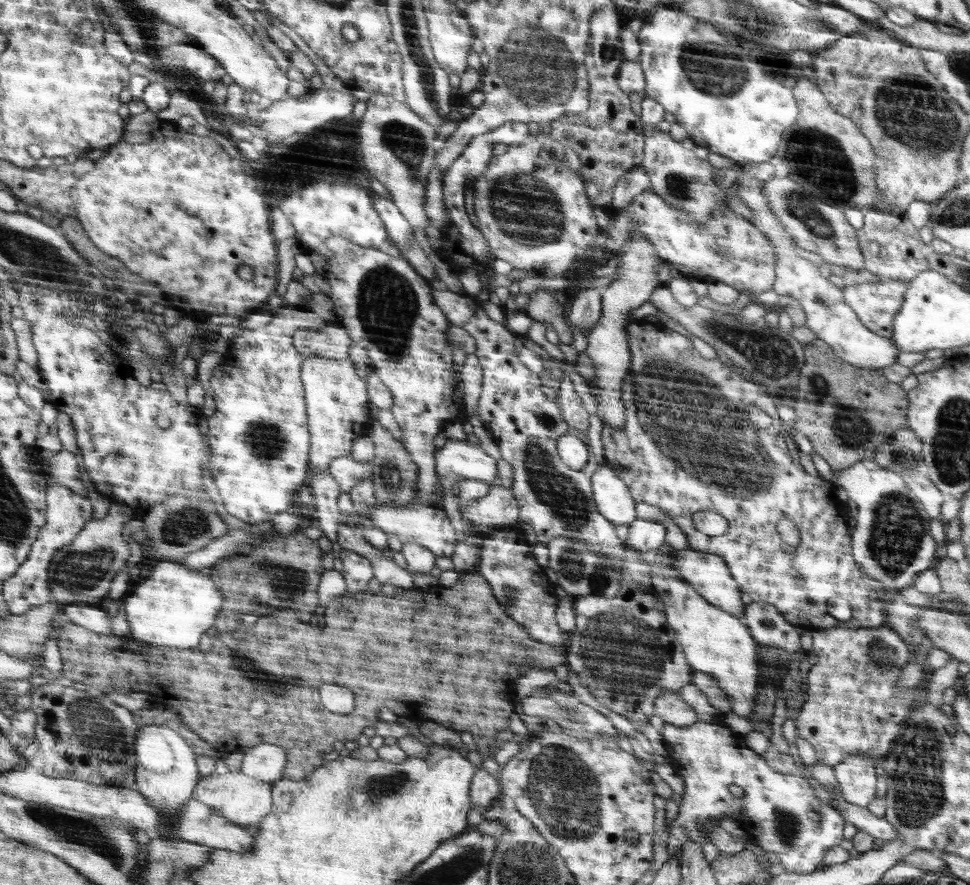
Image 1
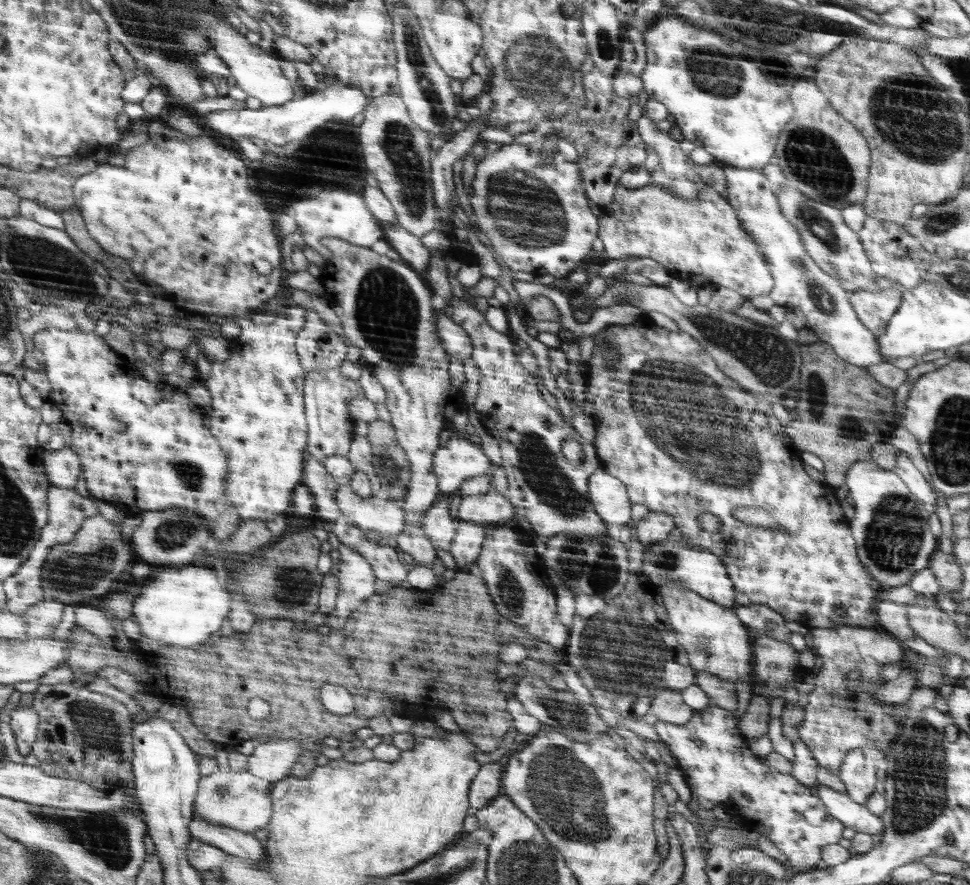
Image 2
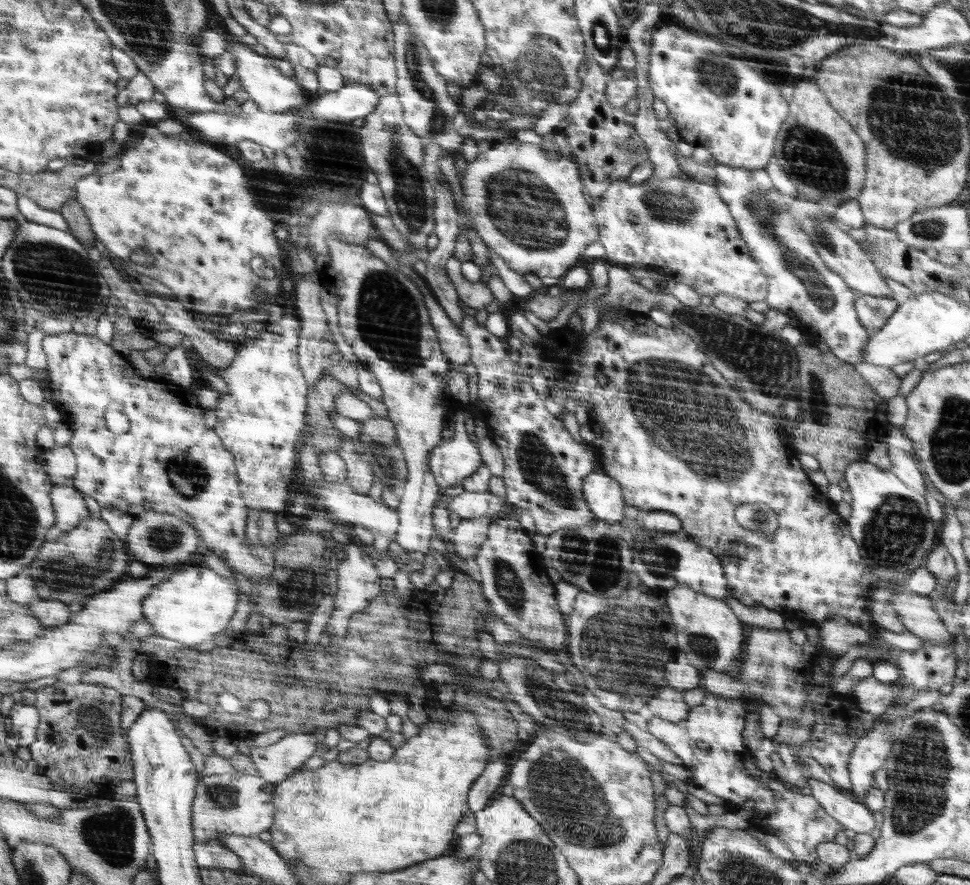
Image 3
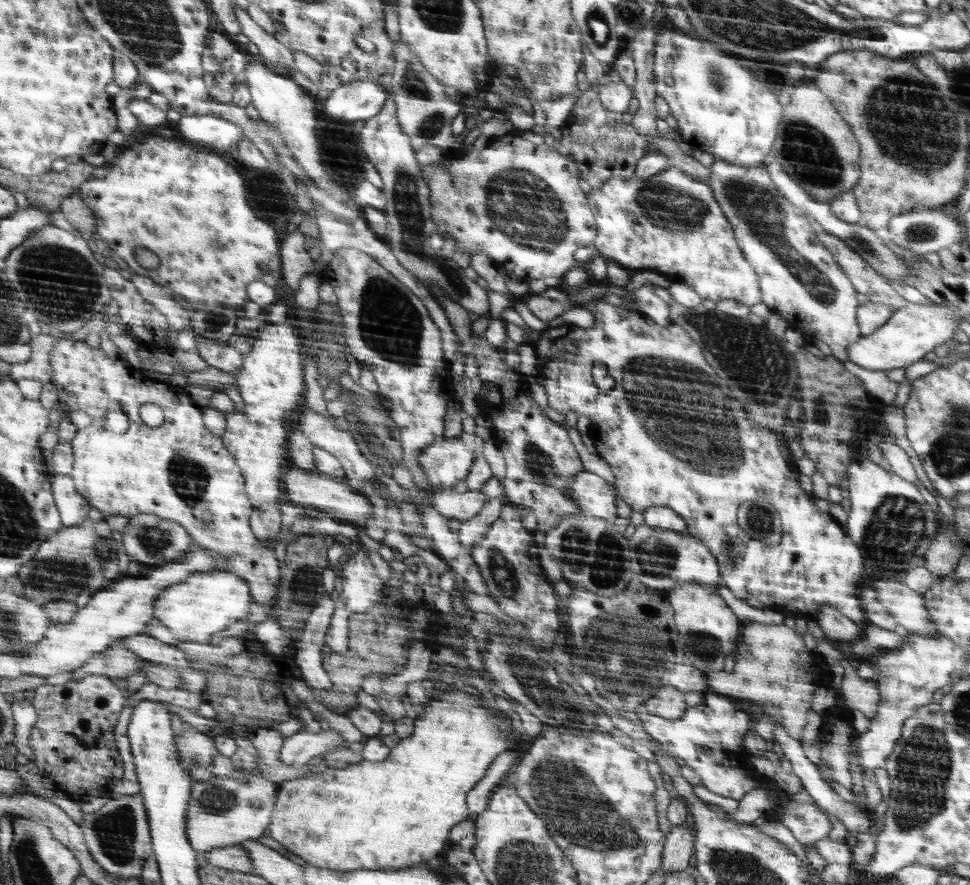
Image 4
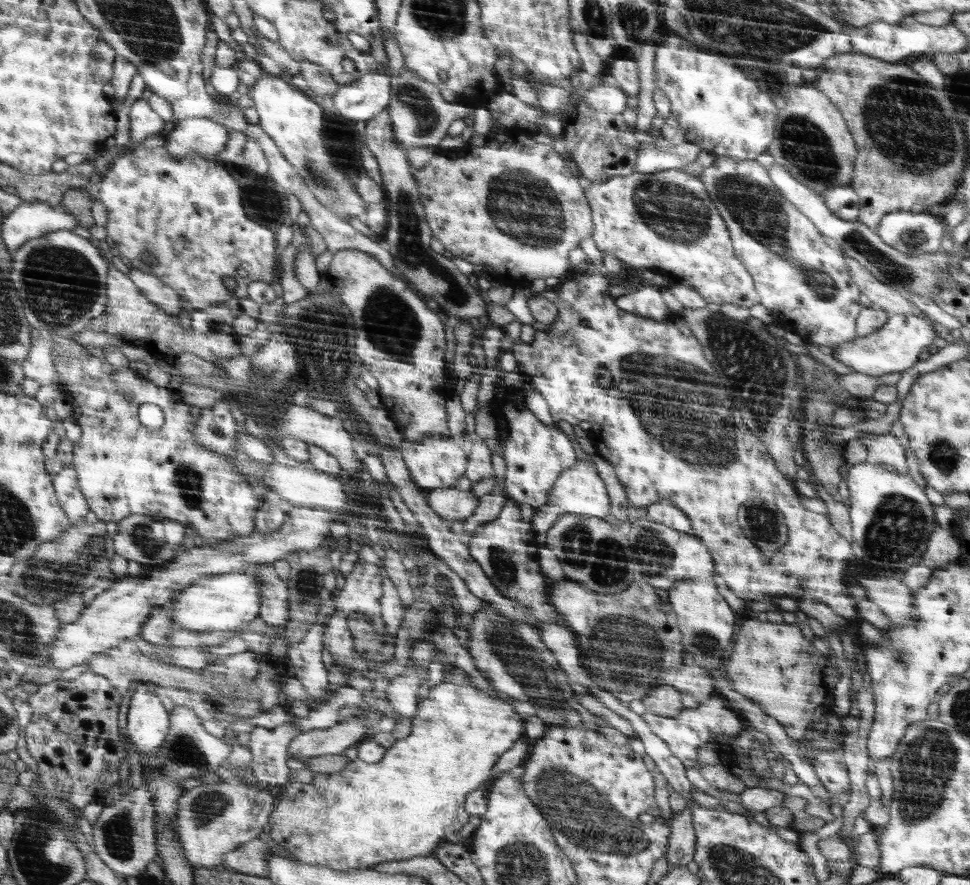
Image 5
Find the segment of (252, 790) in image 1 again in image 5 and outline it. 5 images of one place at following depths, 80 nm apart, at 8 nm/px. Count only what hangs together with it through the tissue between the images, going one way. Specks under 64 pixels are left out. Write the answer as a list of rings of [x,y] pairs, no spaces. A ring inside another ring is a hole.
[[[235,779],[231,782],[221,780],[219,783],[201,784],[177,800],[174,833],[184,848],[186,860],[194,869],[223,866],[225,854],[244,842],[259,838],[276,806],[277,797],[270,795],[270,787],[265,785],[263,789],[258,789],[260,794],[242,794],[248,785]]]

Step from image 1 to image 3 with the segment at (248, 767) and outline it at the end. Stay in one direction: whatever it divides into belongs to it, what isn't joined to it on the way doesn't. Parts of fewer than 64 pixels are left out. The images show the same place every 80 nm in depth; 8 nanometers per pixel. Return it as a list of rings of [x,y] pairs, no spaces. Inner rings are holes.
[[[290,734],[266,747],[250,748],[250,758],[258,776],[275,784],[286,780],[310,757],[316,754],[318,738],[315,734]]]

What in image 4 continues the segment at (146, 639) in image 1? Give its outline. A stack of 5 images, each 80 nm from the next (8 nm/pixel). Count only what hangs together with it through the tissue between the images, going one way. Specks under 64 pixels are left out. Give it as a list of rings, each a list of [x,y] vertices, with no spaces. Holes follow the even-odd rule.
[[[226,570],[195,572],[180,584],[165,588],[154,601],[153,618],[184,641],[208,643],[212,634],[246,619],[252,604],[251,596],[249,584],[241,576]]]

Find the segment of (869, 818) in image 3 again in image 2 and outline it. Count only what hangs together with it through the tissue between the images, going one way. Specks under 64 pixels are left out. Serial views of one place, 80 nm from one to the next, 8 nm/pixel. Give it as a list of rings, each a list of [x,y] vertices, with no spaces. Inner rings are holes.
[[[818,785],[815,791],[828,813],[840,820],[844,827],[872,836],[884,834],[881,818],[869,812],[864,805],[854,802],[847,794],[824,785]]]

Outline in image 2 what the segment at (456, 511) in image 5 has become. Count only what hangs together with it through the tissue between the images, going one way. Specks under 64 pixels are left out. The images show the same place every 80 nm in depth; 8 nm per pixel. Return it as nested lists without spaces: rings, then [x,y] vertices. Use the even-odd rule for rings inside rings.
[[[491,488],[482,495],[461,495],[459,520],[492,527],[516,520],[515,508],[502,494]]]

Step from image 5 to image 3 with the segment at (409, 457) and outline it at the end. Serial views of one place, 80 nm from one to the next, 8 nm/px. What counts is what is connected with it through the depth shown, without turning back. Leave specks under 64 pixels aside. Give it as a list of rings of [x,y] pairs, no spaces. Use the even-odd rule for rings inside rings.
[[[465,407],[456,412],[455,435],[438,444],[429,456],[429,467],[441,492],[462,484],[478,467],[484,465],[482,457],[478,454],[479,446],[470,440],[464,428],[464,413]]]

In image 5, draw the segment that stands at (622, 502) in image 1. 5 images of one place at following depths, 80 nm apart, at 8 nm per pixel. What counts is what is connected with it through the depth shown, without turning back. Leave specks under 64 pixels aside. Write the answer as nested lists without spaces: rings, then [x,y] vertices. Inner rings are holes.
[[[577,459],[571,469],[562,472],[554,484],[553,491],[549,494],[549,502],[534,512],[531,525],[538,534],[540,542],[543,542],[547,532],[559,517],[567,513],[587,514],[602,519],[610,514],[609,492],[605,481],[602,480],[595,464],[590,459]]]

